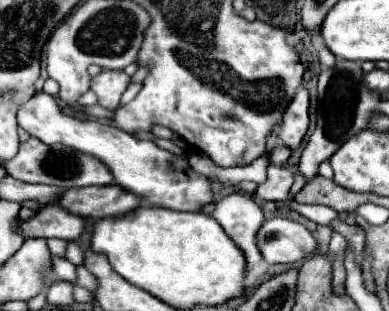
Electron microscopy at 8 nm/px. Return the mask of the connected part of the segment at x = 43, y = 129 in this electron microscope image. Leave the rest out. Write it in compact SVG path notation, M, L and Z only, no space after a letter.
M41 92L19 108L17 122L19 127L25 128L31 136L39 138L41 142L47 144L59 142L65 146L73 146L73 150L83 150L87 154L97 156L115 174L117 186L139 196L147 204L171 210L197 212L213 202L213 192L207 176L195 172L185 156L177 156L169 150L163 150L155 146L151 140L139 140L137 136L113 128L111 124L101 124L97 120L87 120L87 118L75 118L63 112L65 110L59 108L53 96Z

